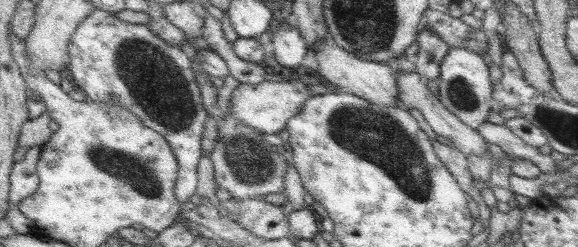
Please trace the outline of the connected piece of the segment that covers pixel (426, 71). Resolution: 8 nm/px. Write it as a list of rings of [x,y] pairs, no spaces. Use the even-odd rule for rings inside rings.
[[[426,26],[416,36],[419,50],[412,58],[415,72],[428,80],[438,80],[440,64],[449,52],[450,46]]]

